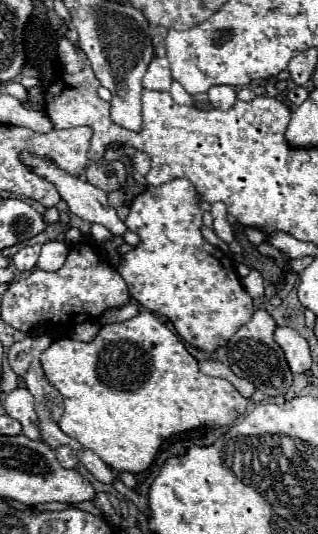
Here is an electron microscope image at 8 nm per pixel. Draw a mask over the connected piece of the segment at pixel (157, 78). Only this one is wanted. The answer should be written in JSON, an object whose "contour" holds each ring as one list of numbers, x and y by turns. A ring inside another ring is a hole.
{"contour":[[155,56,151,60,147,72,145,72,143,88,147,88,147,90,167,90,171,86,171,82,173,82,173,78,171,78,169,60]]}

